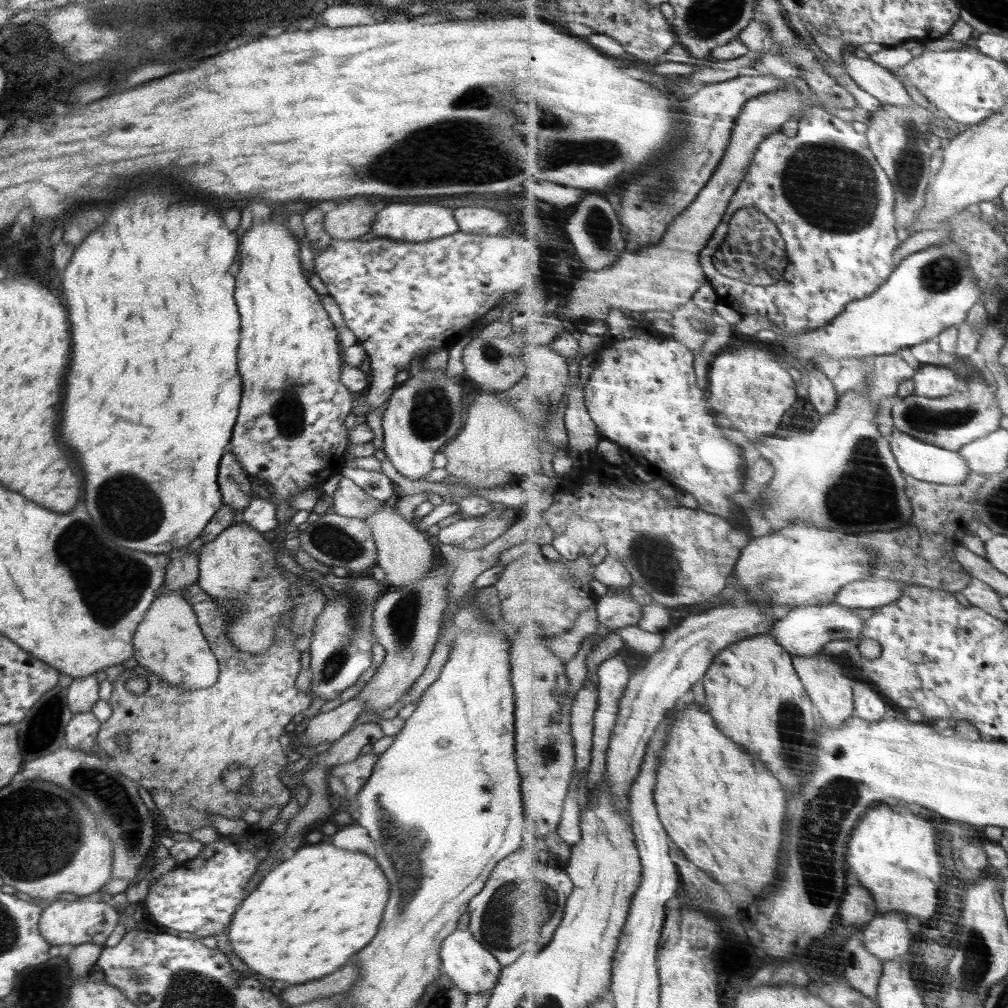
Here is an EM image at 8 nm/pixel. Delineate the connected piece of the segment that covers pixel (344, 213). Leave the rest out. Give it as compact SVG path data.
M336 204L332 208L325 206L324 228L331 238L338 240L360 239L371 231L377 212L370 204Z

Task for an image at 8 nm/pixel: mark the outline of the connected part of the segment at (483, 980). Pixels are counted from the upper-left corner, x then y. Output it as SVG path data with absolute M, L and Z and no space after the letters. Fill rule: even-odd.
M458 930L452 932L452 935L446 937L440 945L441 972L447 974L453 980L453 983L464 993L472 995L491 990L497 983L501 973L501 966L497 958L483 948L474 939L470 930Z

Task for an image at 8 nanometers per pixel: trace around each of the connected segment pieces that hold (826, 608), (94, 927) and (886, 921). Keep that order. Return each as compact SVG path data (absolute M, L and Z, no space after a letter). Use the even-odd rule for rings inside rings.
M837 602L827 605L796 606L788 616L782 617L771 630L779 637L779 643L792 653L792 656L812 656L823 652L824 646L834 640L847 640L862 634L865 622L862 616L858 616L853 608L842 606Z
M80 896L75 902L66 900L53 901L43 910L39 920L39 932L52 946L77 946L80 944L96 944L101 949L114 931L122 909L113 902L104 903L99 896Z
M887 912L876 917L864 930L868 949L885 962L910 952L914 936L908 918L901 912Z

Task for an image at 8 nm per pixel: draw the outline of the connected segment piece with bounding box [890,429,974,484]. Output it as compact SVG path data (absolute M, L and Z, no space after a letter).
M894 431L890 437L891 447L899 458L900 467L903 468L906 476L910 475L920 480L940 484L964 484L968 477L974 474L972 465L968 463L968 458L960 452L952 452L951 449L942 448L940 445L930 444L924 440L918 440L916 436L910 436L906 432Z

